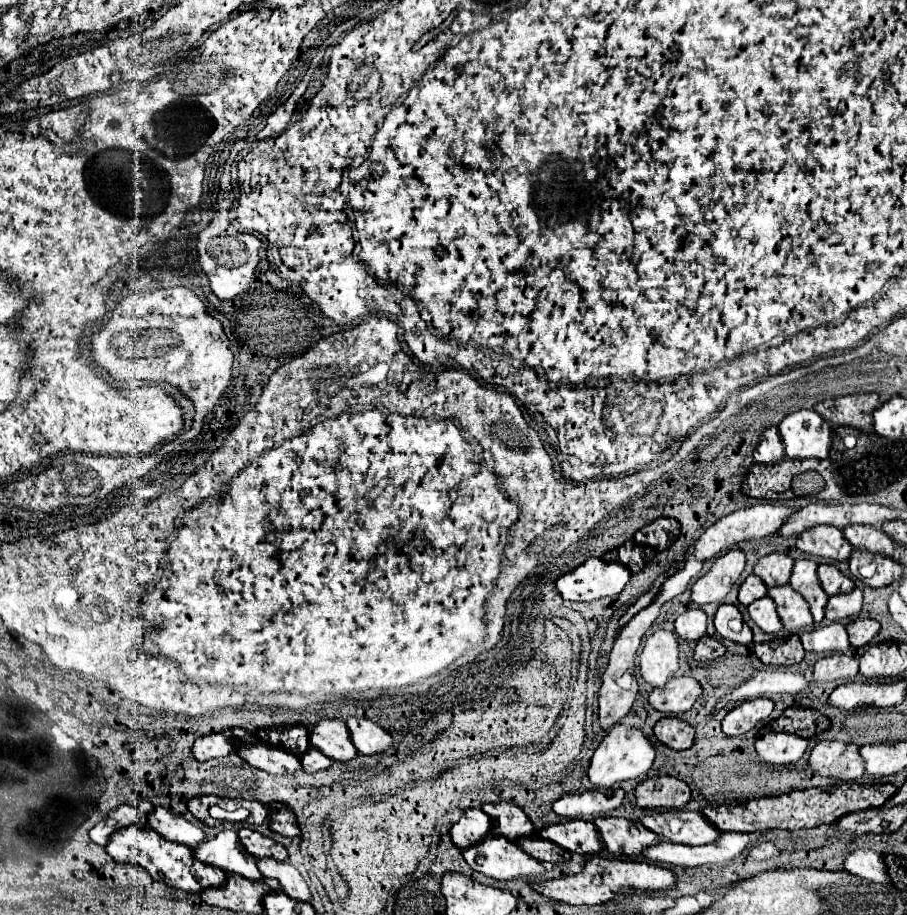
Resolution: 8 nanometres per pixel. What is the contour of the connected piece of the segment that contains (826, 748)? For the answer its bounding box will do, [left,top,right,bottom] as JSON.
[809,742,863,782]

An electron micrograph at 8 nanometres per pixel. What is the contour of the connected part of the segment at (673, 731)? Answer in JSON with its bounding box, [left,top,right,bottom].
[653,718,695,750]

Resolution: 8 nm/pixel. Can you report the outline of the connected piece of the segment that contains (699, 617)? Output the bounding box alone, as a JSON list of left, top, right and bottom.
[675,608,707,640]

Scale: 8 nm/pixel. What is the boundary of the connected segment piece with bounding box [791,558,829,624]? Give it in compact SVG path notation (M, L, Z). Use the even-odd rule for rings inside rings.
M795 560L793 574L791 574L791 586L807 600L815 624L821 624L825 618L825 606L829 596L821 588L821 582L817 578L817 562L815 560Z

